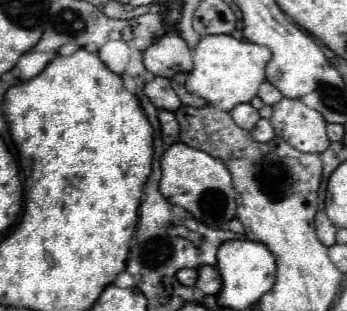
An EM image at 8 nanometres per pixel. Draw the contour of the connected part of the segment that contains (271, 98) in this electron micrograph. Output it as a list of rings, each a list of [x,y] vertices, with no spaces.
[[[263,82],[259,86],[259,94],[257,96],[263,100],[263,104],[271,104],[271,106],[277,104],[283,98],[283,94],[273,84],[269,84],[269,82]]]

